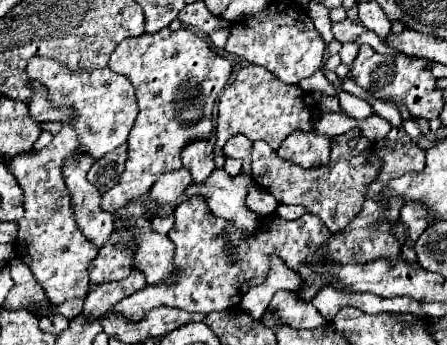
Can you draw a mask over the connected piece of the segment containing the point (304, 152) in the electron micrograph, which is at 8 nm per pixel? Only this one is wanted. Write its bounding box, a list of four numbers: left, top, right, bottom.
[278,132,330,168]

